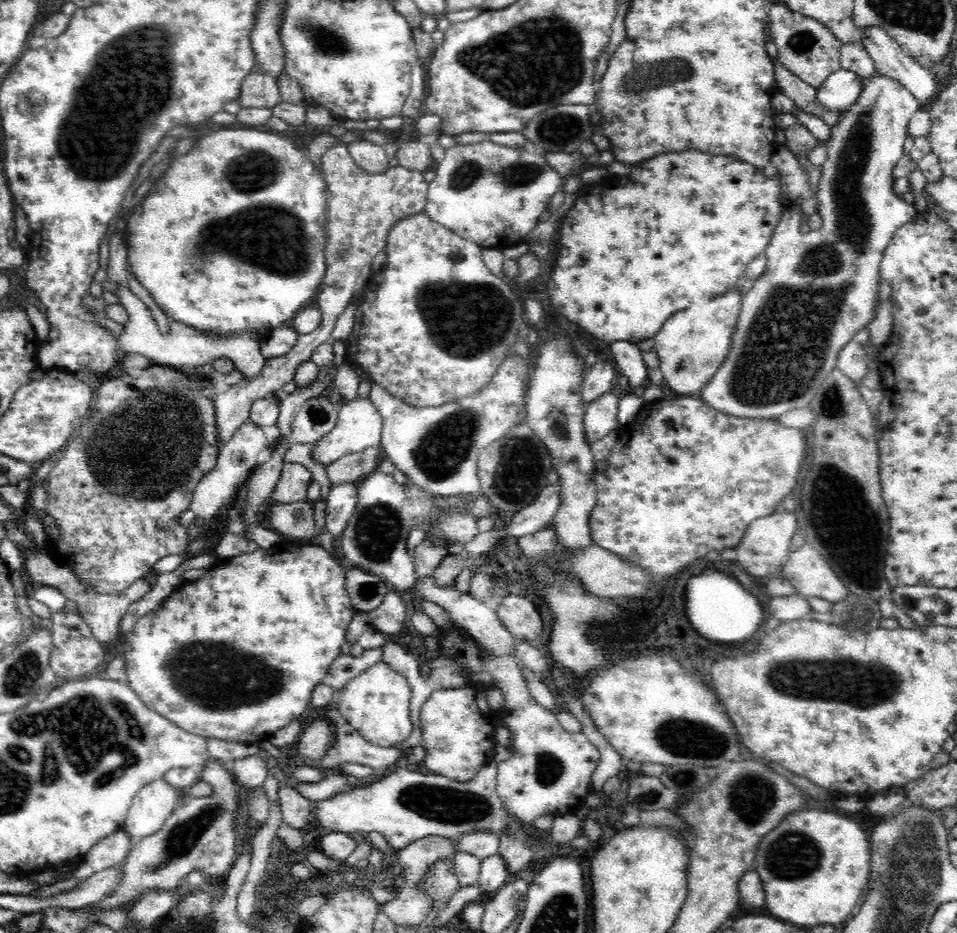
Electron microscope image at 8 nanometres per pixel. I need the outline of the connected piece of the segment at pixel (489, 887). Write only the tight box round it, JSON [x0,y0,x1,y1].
[477,852,511,900]

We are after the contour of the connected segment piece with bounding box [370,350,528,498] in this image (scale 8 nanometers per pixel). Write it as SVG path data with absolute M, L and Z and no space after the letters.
M511 350L482 390L442 406L412 406L392 396L383 386L371 383L370 399L383 419L380 445L384 456L422 492L476 498L481 492L477 475L480 451L496 439L500 440L524 415L527 365L528 360Z

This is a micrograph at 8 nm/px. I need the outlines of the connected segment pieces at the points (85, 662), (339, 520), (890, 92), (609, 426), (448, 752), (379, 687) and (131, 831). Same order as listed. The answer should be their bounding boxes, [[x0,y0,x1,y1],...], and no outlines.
[[50,611,105,681],[325,483,358,538],[697,73,922,419],[584,392,623,445],[420,681,502,782],[333,661,413,747],[123,778,181,838]]

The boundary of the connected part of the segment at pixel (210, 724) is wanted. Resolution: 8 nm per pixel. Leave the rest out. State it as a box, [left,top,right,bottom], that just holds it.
[126,543,357,744]

